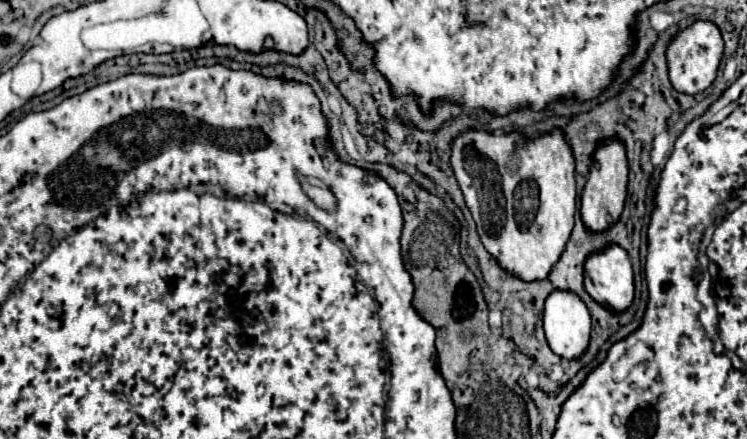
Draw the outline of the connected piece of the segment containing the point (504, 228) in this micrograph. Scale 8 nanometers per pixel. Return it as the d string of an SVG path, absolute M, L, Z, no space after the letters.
M468 128L466 132L462 132L460 136L456 136L452 140L452 156L450 156L450 164L452 170L456 174L456 180L462 188L466 206L470 208L476 224L478 224L478 234L480 240L484 244L484 248L492 254L492 258L498 260L498 264L502 268L506 268L508 272L514 272L514 276L522 278L522 280L540 280L542 276L548 276L550 268L558 262L558 256L562 254L562 248L566 246L566 240L570 238L572 226L574 226L574 212L576 212L576 172L574 172L574 154L572 154L572 146L568 144L564 132L560 128L554 128L550 132L544 132L536 138L528 138L526 134L512 130L512 132L504 132L504 134L494 134L494 132L486 132L486 130L476 130L476 128Z

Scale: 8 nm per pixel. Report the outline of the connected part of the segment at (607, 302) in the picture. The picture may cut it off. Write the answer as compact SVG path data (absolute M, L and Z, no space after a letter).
M608 244L602 250L588 254L584 262L584 288L594 300L598 300L598 304L616 312L626 310L634 298L634 276L626 250L618 244Z

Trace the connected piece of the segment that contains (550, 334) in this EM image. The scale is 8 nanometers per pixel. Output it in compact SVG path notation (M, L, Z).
M552 290L544 302L544 332L552 352L578 358L590 340L590 312L578 294Z

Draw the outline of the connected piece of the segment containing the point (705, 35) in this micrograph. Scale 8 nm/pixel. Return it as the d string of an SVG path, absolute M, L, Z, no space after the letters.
M696 20L694 24L680 30L668 42L668 48L666 48L666 62L668 62L672 86L684 94L698 94L698 92L706 90L716 78L716 70L722 60L722 52L724 52L724 42L722 42L720 30L714 22Z

